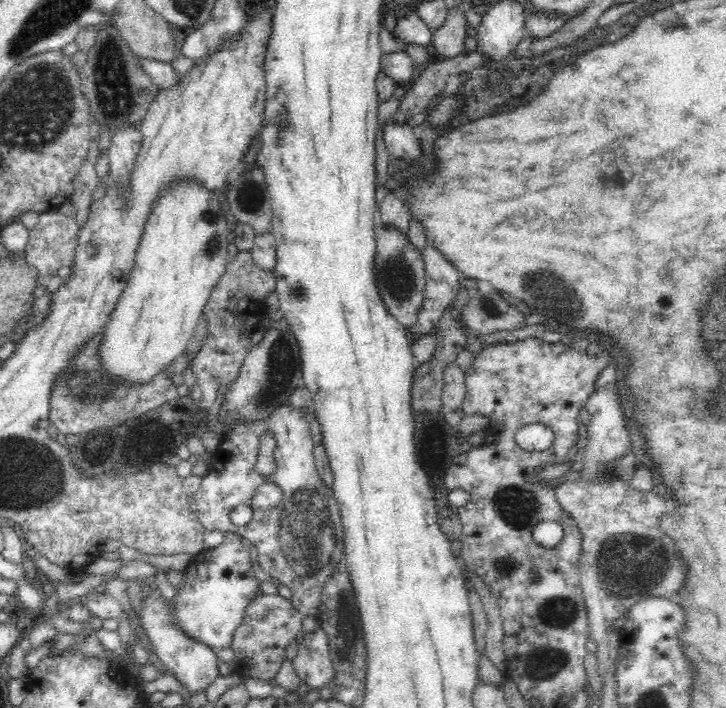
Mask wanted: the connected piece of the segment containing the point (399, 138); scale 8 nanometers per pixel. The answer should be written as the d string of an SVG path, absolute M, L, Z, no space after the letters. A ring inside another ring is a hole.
M392 118L389 119L383 130L383 138L389 158L420 162L422 148L418 144L416 134L415 129L409 125L394 123Z

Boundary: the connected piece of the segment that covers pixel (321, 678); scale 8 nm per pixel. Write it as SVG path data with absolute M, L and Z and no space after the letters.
M317 626L314 631L303 636L302 642L298 643L293 665L301 682L308 684L309 689L320 690L334 678L328 637L322 627Z

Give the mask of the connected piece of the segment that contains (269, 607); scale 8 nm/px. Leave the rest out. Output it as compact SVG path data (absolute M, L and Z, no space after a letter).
M262 594L258 598L254 598L250 604L246 606L244 618L240 622L240 626L236 628L231 644L234 651L234 662L236 662L236 670L242 672L243 678L259 678L269 681L274 679L276 673L281 669L281 664L286 659L286 647L296 639L298 632L301 630L301 620L303 615L299 610L294 608L290 600L280 596L279 594Z

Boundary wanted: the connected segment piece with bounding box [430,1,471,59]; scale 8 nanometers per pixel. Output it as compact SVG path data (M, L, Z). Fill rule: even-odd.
M462 2L458 7L450 8L446 20L431 34L430 44L434 46L436 59L455 57L464 52L464 42L466 42L466 11L471 6L470 3Z

